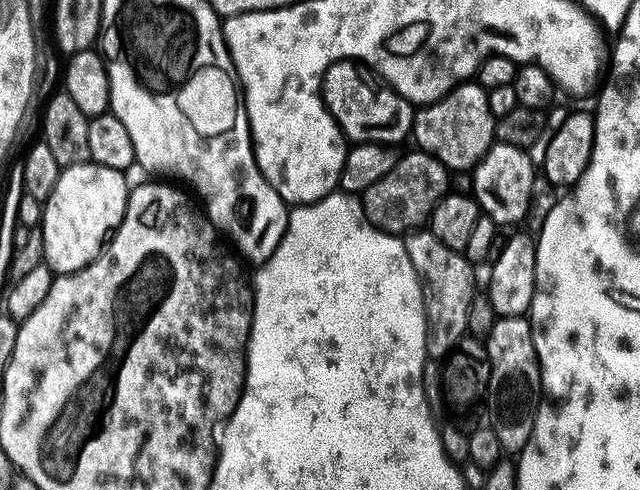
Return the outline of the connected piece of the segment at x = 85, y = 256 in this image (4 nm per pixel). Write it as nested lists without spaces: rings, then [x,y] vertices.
[[[89,161],[63,168],[54,193],[42,203],[43,220],[38,230],[44,240],[43,262],[62,275],[94,262],[104,250],[106,240],[124,219],[129,190],[124,172],[106,165]]]

